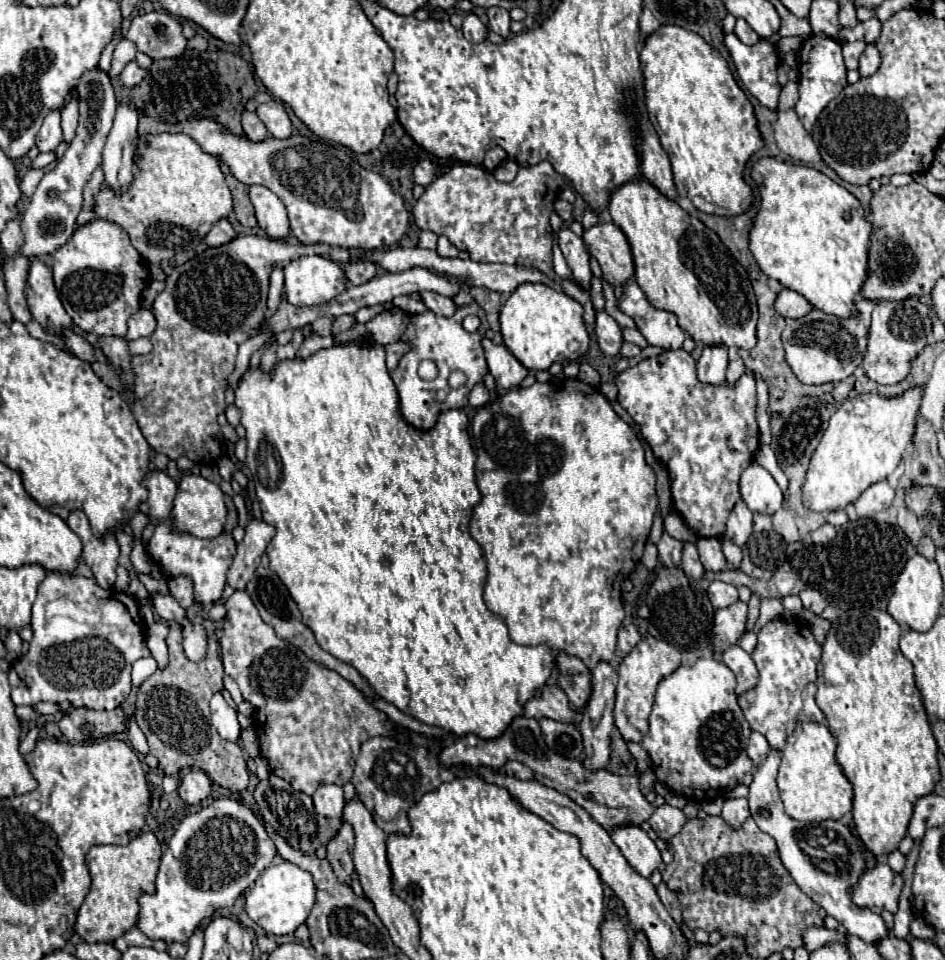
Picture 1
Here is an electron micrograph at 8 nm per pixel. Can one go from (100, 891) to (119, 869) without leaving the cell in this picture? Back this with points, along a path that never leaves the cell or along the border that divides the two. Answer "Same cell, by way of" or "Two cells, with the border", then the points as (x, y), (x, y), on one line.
Same cell, by way of (113, 888)

